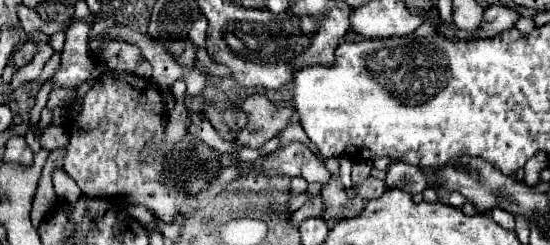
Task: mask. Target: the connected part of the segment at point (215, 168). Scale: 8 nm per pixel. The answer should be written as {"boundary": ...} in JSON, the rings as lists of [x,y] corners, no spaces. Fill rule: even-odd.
{"boundary":[[[108,70],[92,82],[82,98],[80,112],[74,118],[66,118],[70,142],[66,146],[64,170],[86,196],[126,198],[126,202],[142,204],[162,222],[172,224],[176,216],[184,214],[184,200],[208,190],[218,178],[220,154],[190,132],[170,152],[160,154],[166,124],[168,112],[154,82],[134,72]],[[146,144],[152,144],[150,156],[140,160]]]}

